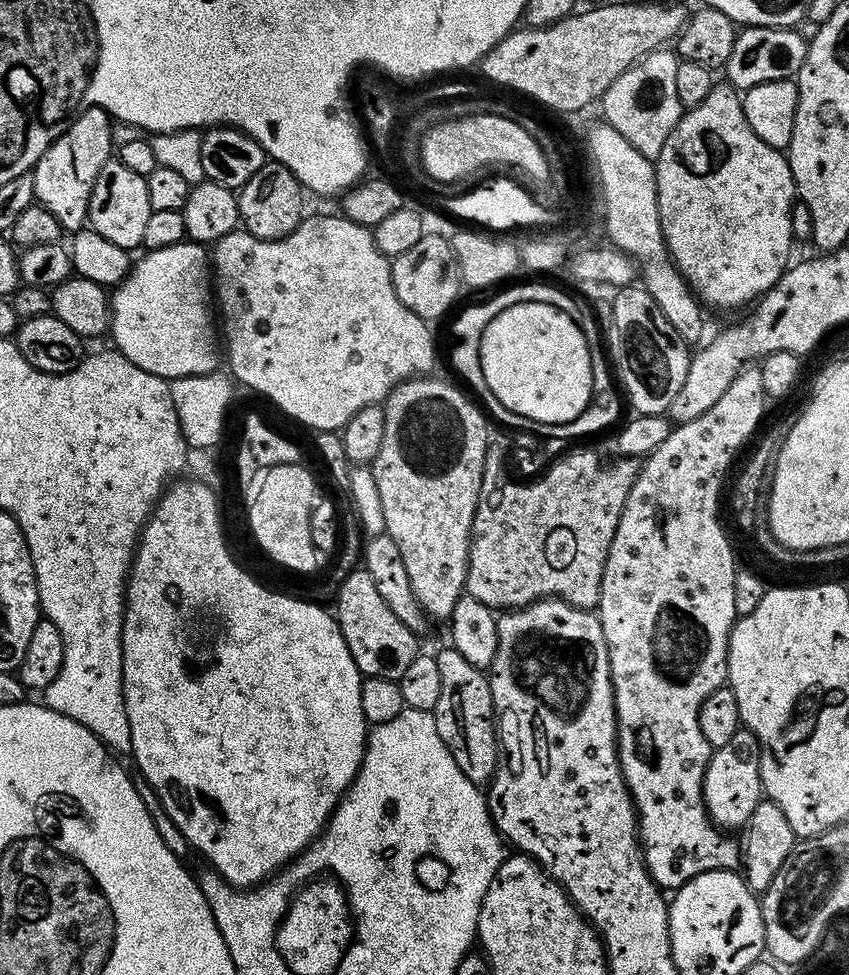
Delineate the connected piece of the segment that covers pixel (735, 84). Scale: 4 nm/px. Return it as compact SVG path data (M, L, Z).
M741 27L736 33L734 50L722 69L727 83L737 92L749 92L762 82L778 82L796 77L806 62L808 40L799 36L796 28L749 28Z

